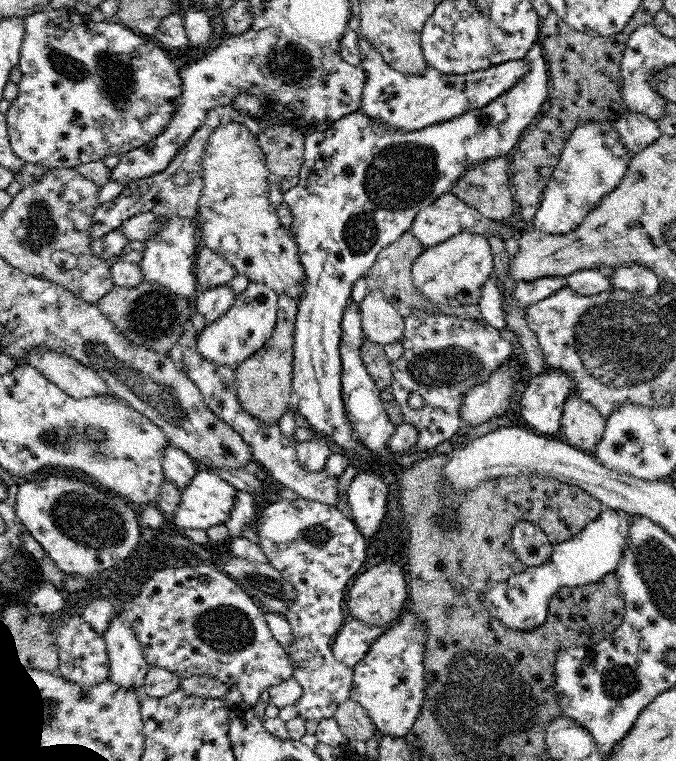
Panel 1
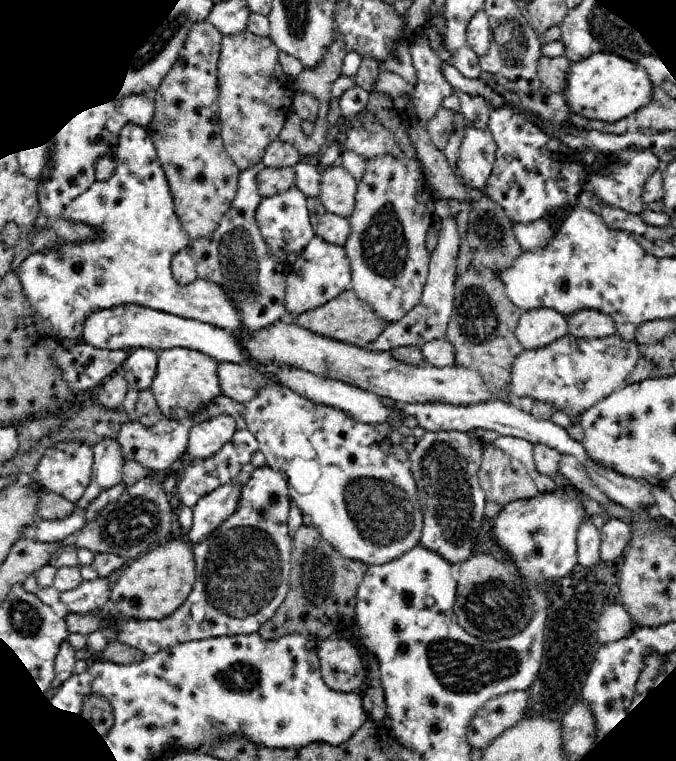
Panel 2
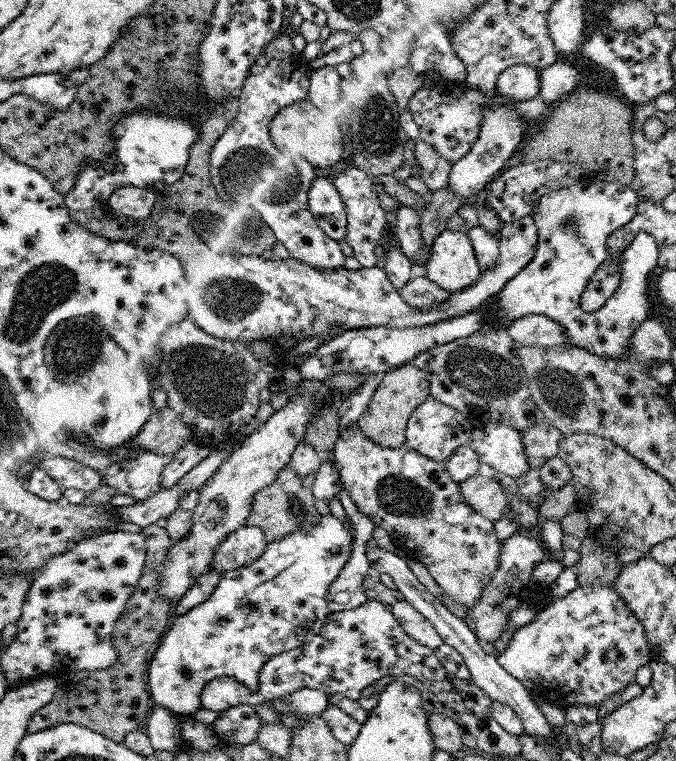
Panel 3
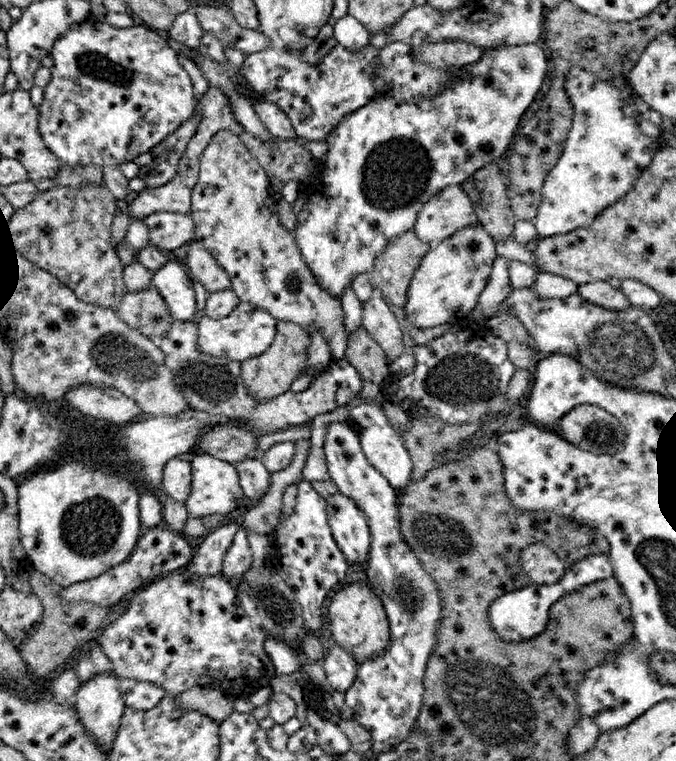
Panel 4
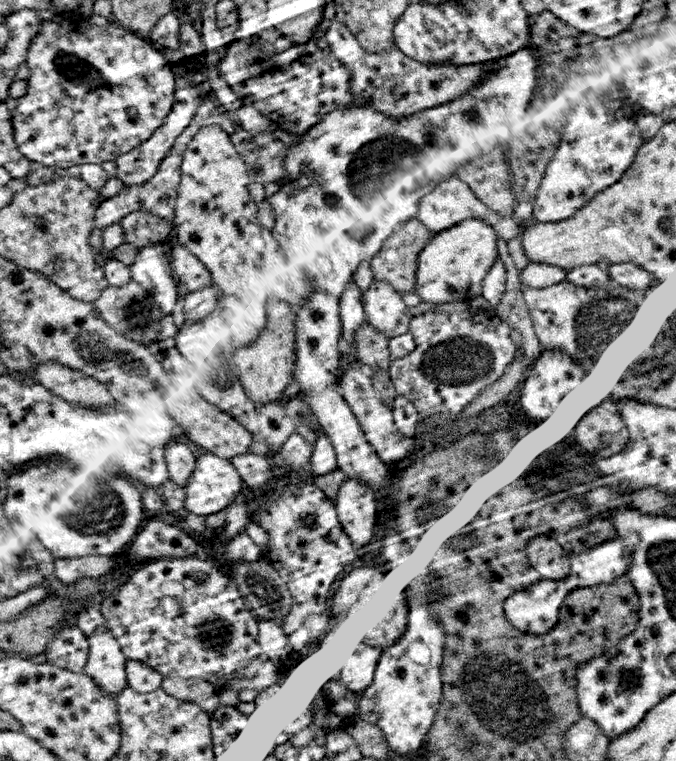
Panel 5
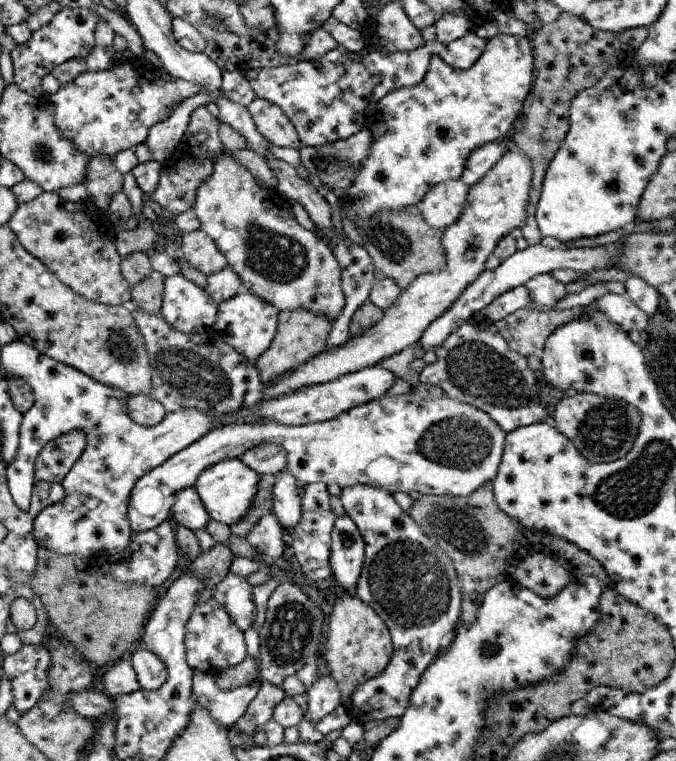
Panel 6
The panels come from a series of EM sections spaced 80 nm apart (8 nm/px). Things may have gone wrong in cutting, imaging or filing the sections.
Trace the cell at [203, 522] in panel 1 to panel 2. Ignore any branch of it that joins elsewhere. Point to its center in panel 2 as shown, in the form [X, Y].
[187, 382]

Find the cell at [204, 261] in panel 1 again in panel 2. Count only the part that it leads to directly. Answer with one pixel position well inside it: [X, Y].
[339, 191]

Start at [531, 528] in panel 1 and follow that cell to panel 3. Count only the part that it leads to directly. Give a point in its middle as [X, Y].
[136, 203]

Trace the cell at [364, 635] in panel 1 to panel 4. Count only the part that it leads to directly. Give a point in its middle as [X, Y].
[340, 669]

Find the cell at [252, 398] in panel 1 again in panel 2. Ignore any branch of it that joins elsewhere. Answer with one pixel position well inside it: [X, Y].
[346, 319]

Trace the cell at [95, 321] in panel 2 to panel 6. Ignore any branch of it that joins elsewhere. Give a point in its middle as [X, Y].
[439, 447]

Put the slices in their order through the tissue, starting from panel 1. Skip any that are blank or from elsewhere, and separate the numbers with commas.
1, 5, 4, 3, 6, 2

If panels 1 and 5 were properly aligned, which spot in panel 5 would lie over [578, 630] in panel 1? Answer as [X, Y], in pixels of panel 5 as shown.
[592, 633]

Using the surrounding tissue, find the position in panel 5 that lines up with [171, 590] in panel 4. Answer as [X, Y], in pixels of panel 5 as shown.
[172, 578]

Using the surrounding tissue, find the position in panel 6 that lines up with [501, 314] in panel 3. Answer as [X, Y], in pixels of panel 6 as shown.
[174, 431]

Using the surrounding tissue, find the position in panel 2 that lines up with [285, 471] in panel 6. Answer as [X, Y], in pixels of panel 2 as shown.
[236, 405]

